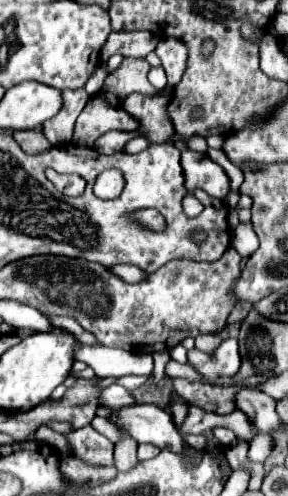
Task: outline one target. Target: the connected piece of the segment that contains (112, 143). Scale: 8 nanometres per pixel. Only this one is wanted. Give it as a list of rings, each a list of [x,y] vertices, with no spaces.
[[[107,133],[105,137],[99,137],[95,141],[95,149],[103,151],[103,153],[113,153],[113,151],[121,151],[123,145],[133,139],[133,137],[139,137],[139,133]]]

